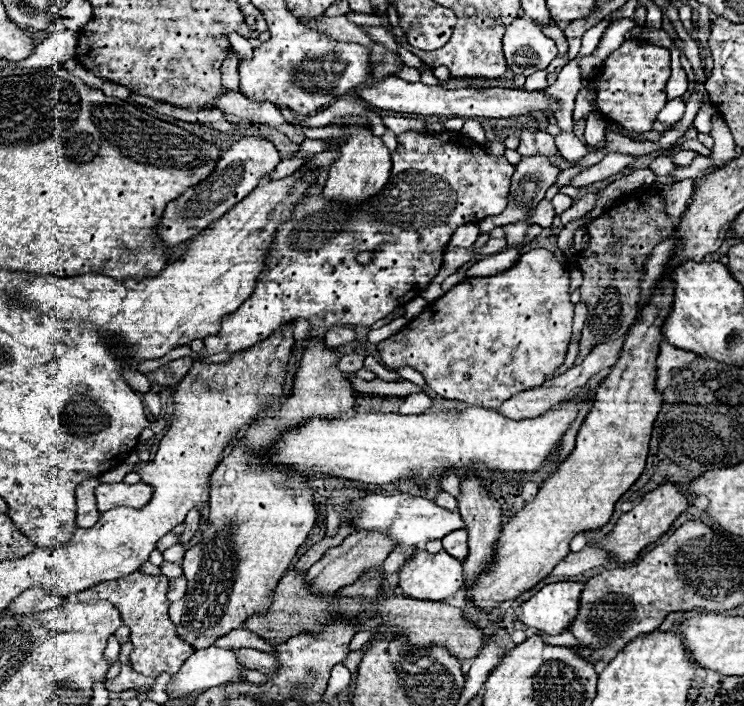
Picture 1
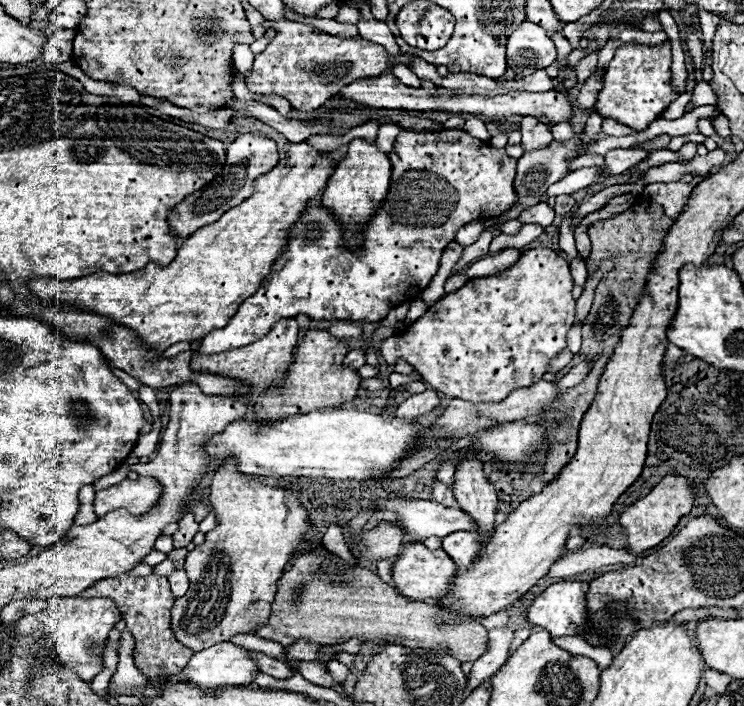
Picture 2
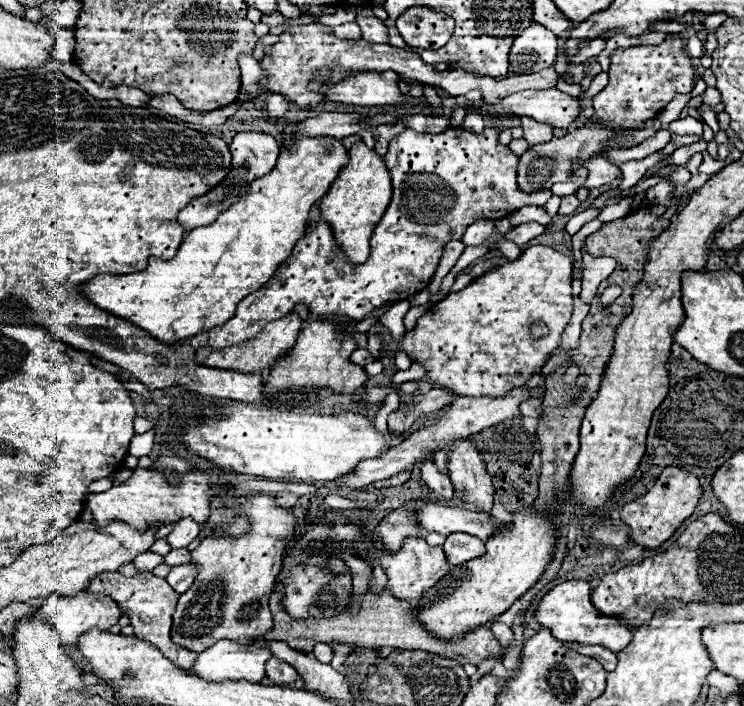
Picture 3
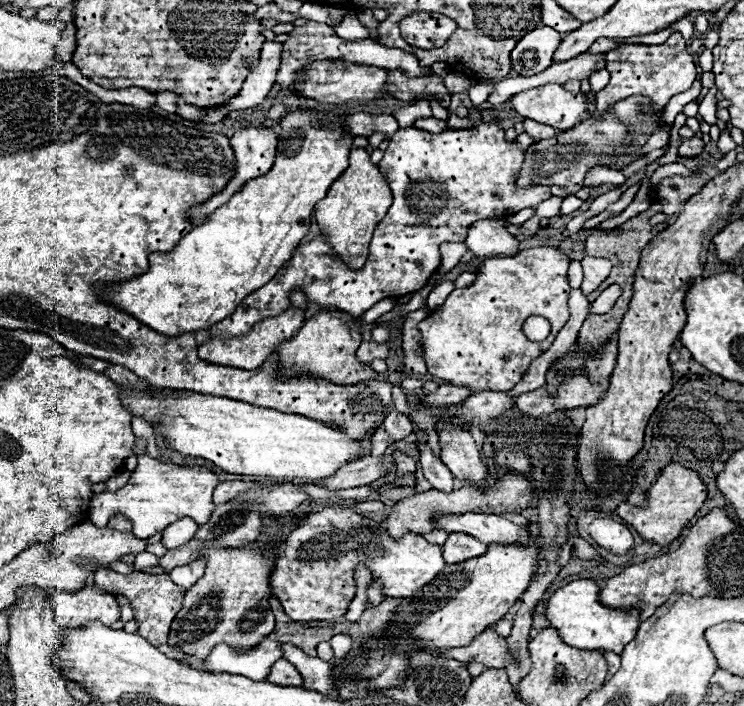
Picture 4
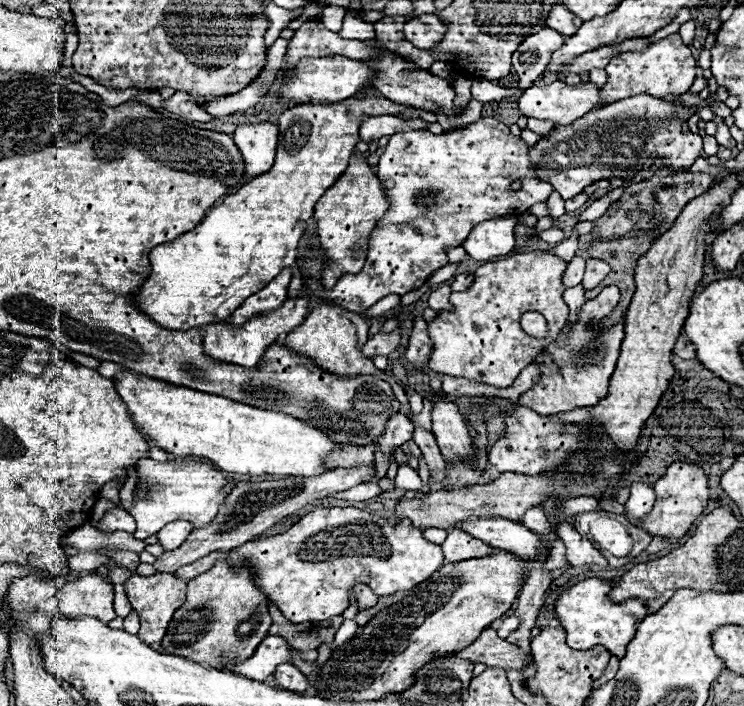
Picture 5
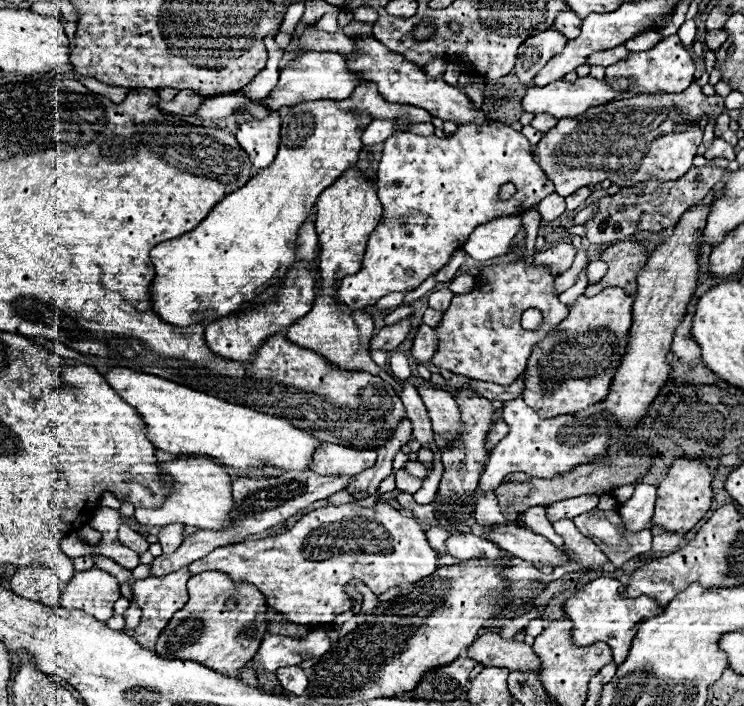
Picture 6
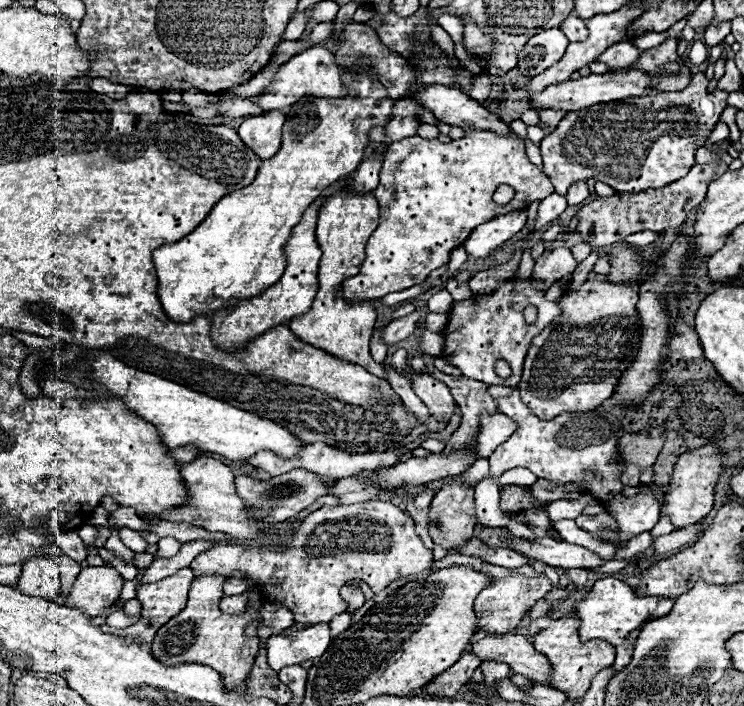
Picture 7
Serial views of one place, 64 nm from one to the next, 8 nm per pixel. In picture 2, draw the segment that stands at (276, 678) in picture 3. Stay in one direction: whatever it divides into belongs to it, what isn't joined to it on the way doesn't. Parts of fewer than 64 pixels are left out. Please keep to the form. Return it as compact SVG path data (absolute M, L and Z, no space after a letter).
M250 652L250 656L252 656L252 660L256 660L256 666L260 668L260 672L264 672L268 676L274 676L278 680L286 680L292 676L292 670L282 660L276 660L262 652Z

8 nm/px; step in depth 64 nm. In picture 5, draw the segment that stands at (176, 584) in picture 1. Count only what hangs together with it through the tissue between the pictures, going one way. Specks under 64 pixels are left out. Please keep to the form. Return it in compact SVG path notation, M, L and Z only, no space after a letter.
M354 506L316 508L284 534L254 540L224 554L212 552L178 568L174 576L190 582L220 558L226 558L234 566L240 564L240 560L252 562L256 584L260 584L270 602L276 602L284 616L296 624L324 622L340 616L350 606L350 594L358 582L366 582L378 596L408 592L440 570L444 560L442 548L424 540L422 532L412 528L408 520L392 524L386 518Z

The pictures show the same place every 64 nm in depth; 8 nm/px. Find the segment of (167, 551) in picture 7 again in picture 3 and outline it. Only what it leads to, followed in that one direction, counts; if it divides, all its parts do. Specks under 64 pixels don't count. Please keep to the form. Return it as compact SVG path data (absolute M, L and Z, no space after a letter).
M182 518L176 522L174 530L166 536L172 548L186 548L200 532L200 524L194 522L192 518Z

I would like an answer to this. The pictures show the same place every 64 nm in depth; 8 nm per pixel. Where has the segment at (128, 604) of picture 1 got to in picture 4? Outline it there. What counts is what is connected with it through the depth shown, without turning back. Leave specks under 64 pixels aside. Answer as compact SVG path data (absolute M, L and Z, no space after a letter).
M100 568L100 572L94 572L94 584L112 596L124 596L130 602L134 610L134 620L138 624L138 632L136 632L138 636L146 638L152 646L162 648L160 652L164 652L166 656L172 656L174 660L180 660L184 664L192 662L192 656L186 656L184 652L180 652L180 648L174 648L168 644L170 624L176 612L182 608L182 598L184 598L184 592L180 592L180 588L176 588L176 584L168 580L168 574L154 576L154 574L144 574L134 570L130 576L122 576L110 568Z

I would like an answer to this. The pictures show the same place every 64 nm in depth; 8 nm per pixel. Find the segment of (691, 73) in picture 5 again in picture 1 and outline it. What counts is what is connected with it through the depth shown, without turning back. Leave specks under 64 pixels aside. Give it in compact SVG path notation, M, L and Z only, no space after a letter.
M624 40L622 46L610 54L604 62L602 72L594 78L596 92L596 112L606 120L620 124L624 130L634 132L634 140L644 140L642 136L652 130L652 120L666 104L666 82L670 78L670 52L666 48L654 46L642 40Z

